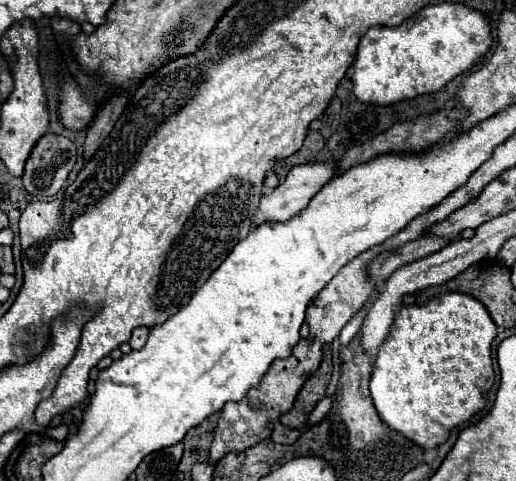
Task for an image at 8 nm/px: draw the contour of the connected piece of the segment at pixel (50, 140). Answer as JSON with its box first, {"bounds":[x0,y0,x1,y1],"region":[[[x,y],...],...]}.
{"bounds":[22,133,76,197],"region":[[[46,133],[32,149],[22,175],[24,189],[32,195],[52,197],[66,183],[76,163],[76,145],[56,133]]]}

